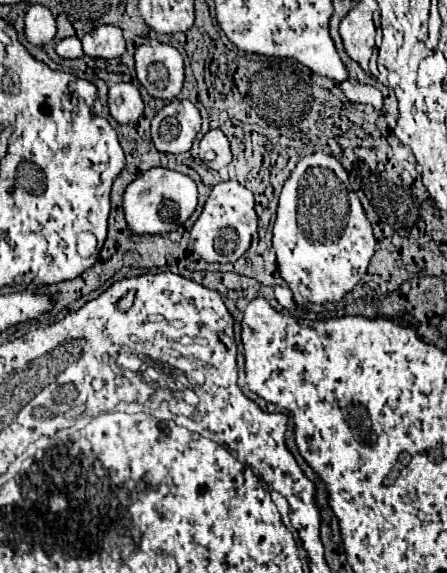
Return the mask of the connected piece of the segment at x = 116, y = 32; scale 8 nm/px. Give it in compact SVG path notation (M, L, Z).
M99 26L87 36L83 36L83 52L93 58L117 58L125 54L127 46L119 26Z

